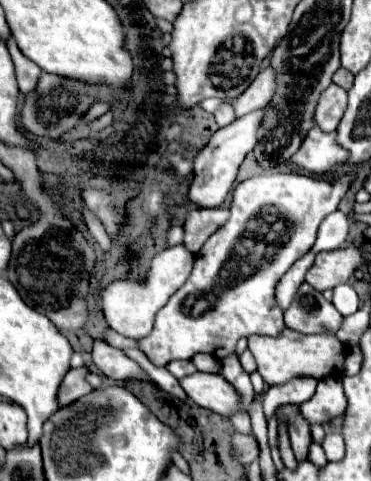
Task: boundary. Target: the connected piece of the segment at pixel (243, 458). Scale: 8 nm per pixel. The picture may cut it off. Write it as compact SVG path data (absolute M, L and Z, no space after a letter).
M254 433L232 435L232 445L234 445L234 457L238 457L240 463L248 465L254 459L258 459L258 439L254 437Z

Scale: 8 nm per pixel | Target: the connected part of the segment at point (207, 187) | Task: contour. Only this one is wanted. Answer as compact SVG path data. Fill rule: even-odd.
M266 107L256 109L256 111L236 119L234 123L218 129L212 135L208 145L194 159L194 181L190 185L190 195L188 195L188 199L192 203L196 203L200 207L218 207L226 199L226 195L234 187L234 179L236 179L240 163L244 161L246 153L252 151L258 143L258 129L262 127L264 117L266 117Z

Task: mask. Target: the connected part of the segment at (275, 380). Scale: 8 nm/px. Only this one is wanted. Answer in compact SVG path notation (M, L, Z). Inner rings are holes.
M284 327L280 335L276 337L270 337L270 335L248 337L248 349L252 351L258 363L258 373L262 375L264 383L270 387L284 385L296 377L324 379L328 375L336 375L344 371L344 361L348 355L348 345L344 345L334 333L304 335L290 327Z

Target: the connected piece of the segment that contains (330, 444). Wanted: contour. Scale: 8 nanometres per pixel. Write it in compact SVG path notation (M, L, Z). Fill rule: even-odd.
M326 435L324 443L322 443L328 461L340 461L340 457L344 457L344 439L342 435Z

